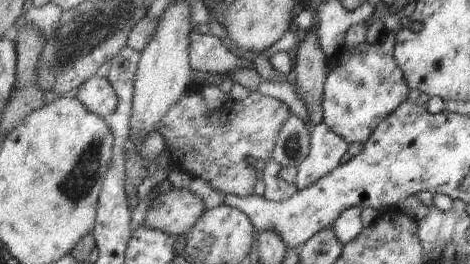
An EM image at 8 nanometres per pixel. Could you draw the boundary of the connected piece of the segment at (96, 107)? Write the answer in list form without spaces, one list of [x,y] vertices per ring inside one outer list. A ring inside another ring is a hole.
[[[92,77],[80,86],[73,96],[80,100],[88,111],[105,120],[108,116],[112,116],[118,107],[117,93],[107,78]]]

